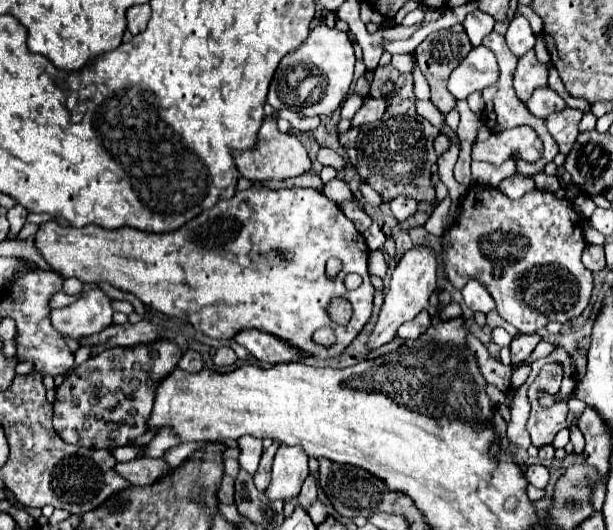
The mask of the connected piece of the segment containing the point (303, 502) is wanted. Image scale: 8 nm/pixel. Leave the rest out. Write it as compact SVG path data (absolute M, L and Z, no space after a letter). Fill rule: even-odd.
M309 474L303 482L303 488L301 488L301 494L299 494L299 506L303 506L305 510L311 506L311 502L317 498L319 494L319 486L317 486L317 476Z

